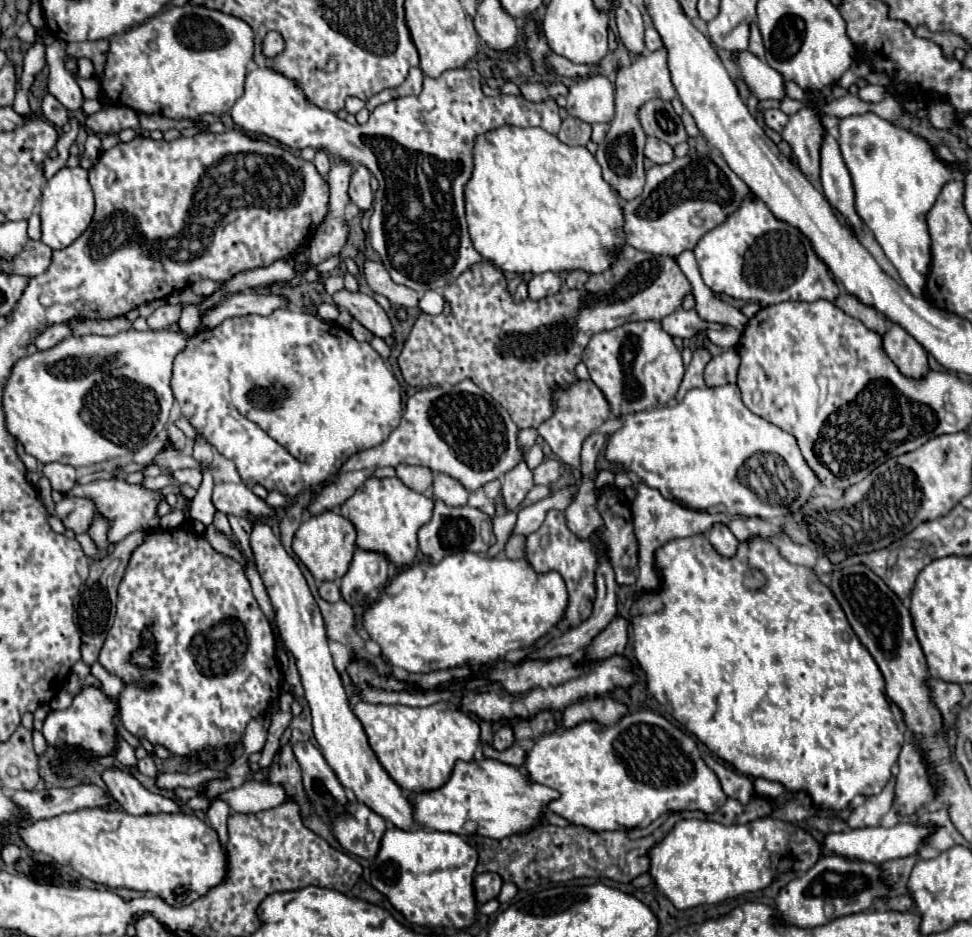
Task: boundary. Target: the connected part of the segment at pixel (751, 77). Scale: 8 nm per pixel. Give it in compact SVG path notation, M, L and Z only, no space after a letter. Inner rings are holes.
M737 52L737 66L743 72L743 80L759 100L783 100L785 84L783 76L767 62L759 60L751 52Z

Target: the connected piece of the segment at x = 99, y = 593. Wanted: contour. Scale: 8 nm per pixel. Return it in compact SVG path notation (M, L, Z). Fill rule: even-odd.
M135 530L125 540L115 544L115 548L111 548L107 558L91 564L89 578L85 580L85 584L79 590L79 596L77 596L77 626L79 626L79 632L81 632L81 640L83 640L81 642L81 656L83 656L81 660L89 666L99 658L99 652L103 648L103 640L105 640L107 632L111 630L111 624L113 624L113 618L115 618L117 588L123 580L123 574L125 574L125 568L129 564L133 550L143 544L145 536L147 536L147 530Z

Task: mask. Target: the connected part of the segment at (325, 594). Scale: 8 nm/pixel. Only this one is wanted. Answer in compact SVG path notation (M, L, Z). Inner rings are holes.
M323 582L319 586L319 594L327 602L339 602L341 600L341 592L339 592L339 586L335 582Z

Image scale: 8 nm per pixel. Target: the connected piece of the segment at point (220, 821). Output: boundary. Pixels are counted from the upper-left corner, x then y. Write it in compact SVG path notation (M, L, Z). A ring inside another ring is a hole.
M217 798L211 800L209 808L207 808L207 822L217 830L221 844L227 844L227 816L231 814L231 808L225 800Z

